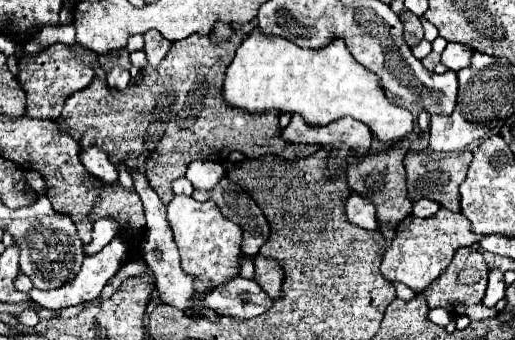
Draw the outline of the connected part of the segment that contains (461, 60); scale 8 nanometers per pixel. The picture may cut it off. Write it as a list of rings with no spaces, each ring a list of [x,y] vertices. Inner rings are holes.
[[[449,42],[447,48],[443,50],[443,66],[457,72],[457,70],[469,66],[471,54],[473,54],[471,48],[467,48],[463,44],[457,44],[457,42]]]

